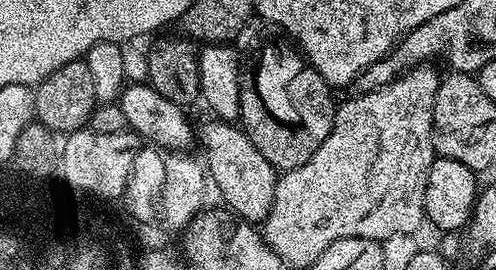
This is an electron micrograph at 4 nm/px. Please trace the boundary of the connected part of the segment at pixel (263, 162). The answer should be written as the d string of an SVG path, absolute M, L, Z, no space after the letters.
M219 119L209 120L204 130L199 130L198 141L204 144L206 173L211 184L216 184L225 206L241 219L252 223L263 223L268 217L270 207L274 203L274 187L278 171L263 157L262 151L250 143L239 124Z

